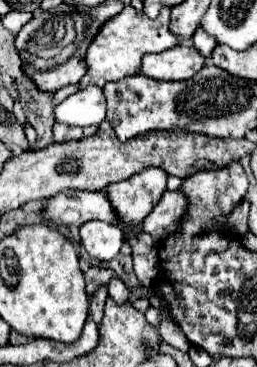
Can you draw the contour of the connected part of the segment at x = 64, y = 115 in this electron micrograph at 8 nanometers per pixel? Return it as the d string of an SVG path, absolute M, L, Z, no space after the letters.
M87 86L71 96L67 96L53 110L55 122L69 126L91 126L105 120L105 98L103 90L97 86Z

